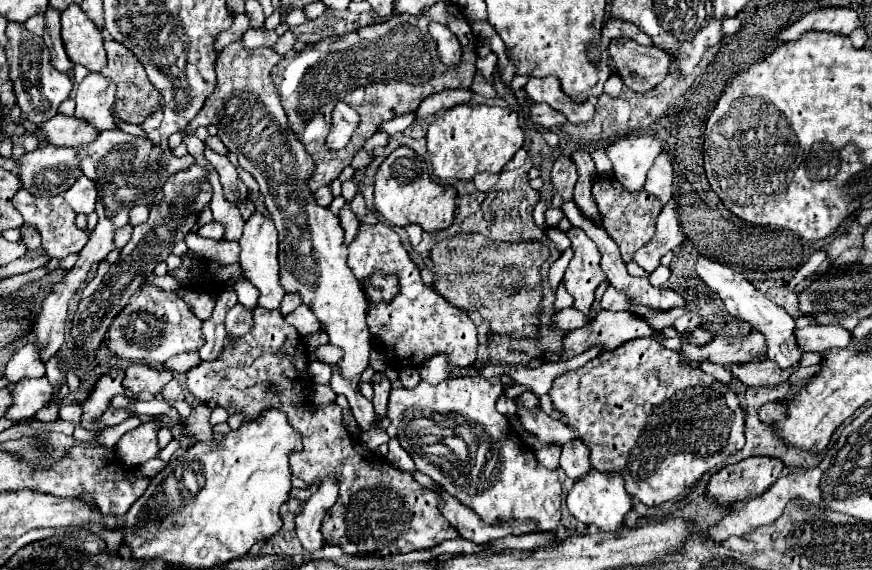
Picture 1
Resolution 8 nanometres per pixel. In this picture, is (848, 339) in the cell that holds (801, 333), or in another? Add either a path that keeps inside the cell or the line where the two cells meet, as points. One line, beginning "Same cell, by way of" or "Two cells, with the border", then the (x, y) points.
Same cell, by way of (829, 335)

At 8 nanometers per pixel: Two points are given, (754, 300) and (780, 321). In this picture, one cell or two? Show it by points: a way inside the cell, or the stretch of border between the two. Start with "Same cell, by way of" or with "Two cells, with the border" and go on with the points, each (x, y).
Same cell, by way of (766, 314)

